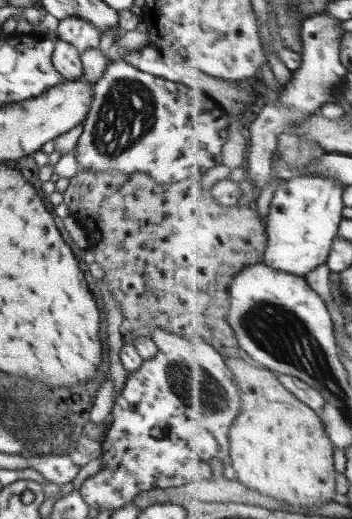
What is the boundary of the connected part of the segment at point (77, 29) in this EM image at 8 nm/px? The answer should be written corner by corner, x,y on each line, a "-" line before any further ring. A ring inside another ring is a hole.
66,16
59,20
53,37
68,42
81,53
88,48
97,48
100,35
88,20
78,16

